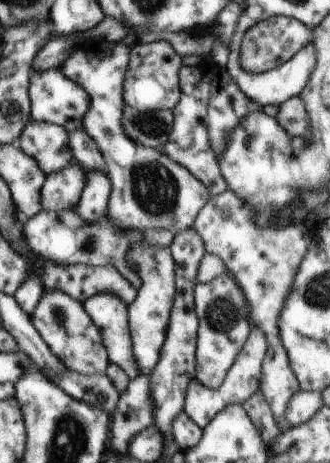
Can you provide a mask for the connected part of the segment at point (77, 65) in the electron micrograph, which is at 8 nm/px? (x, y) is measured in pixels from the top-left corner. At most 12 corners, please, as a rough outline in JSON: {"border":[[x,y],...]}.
{"border":[[80,41],[59,70],[90,95],[82,126],[122,229],[193,227],[211,194],[125,132],[130,48]]}

